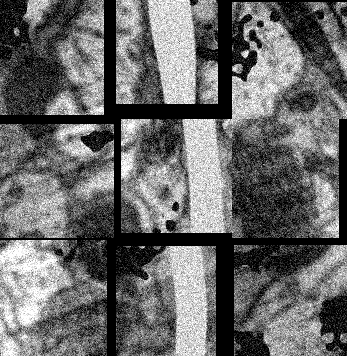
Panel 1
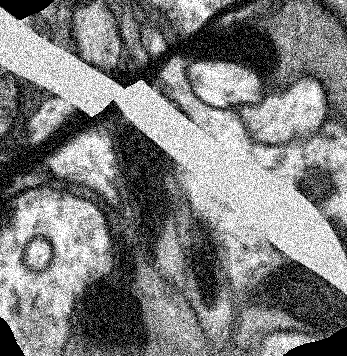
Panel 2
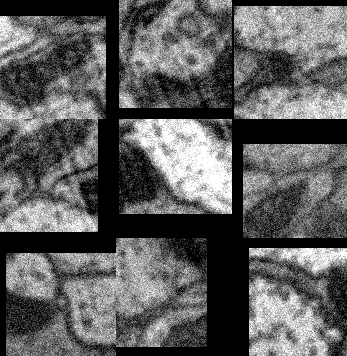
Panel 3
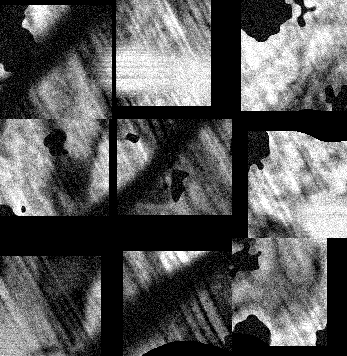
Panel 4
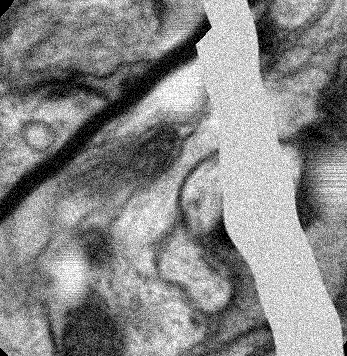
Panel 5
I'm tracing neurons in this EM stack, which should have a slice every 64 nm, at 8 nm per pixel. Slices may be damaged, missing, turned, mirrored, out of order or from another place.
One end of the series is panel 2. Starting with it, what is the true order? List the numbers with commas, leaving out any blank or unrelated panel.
2, 5, 3, 4, 1

